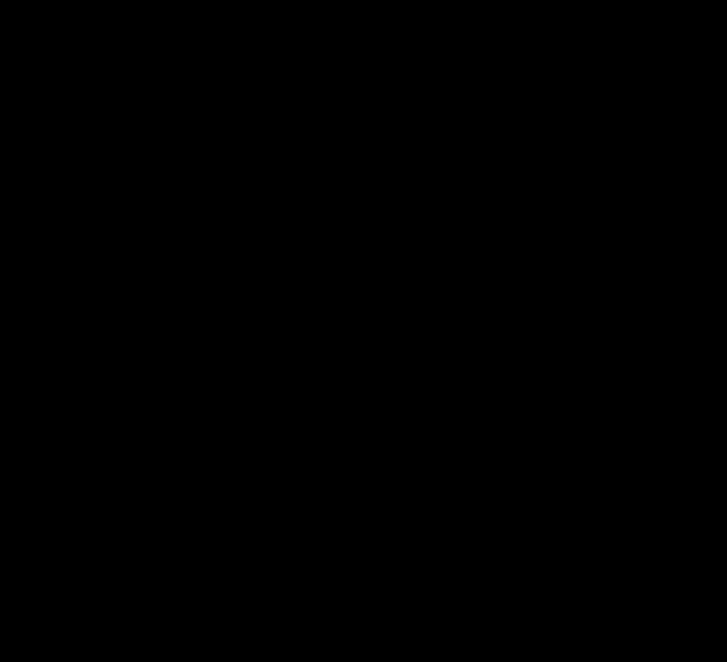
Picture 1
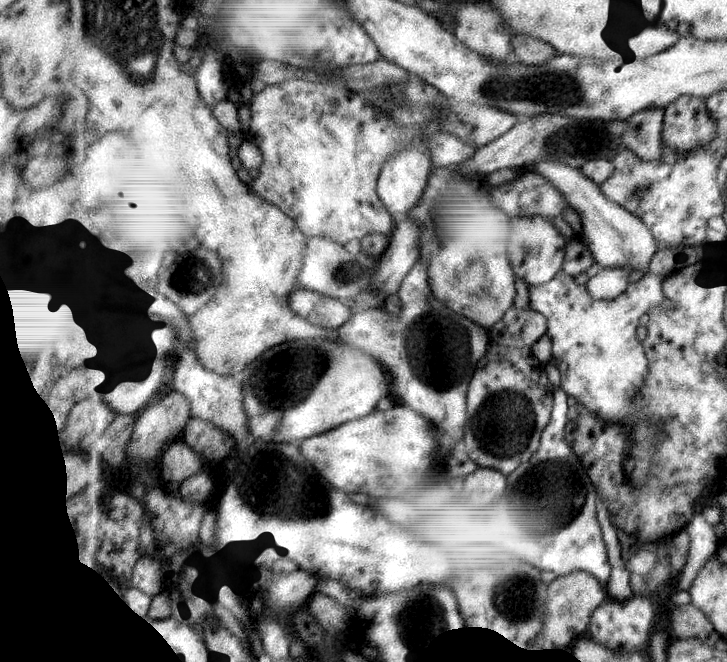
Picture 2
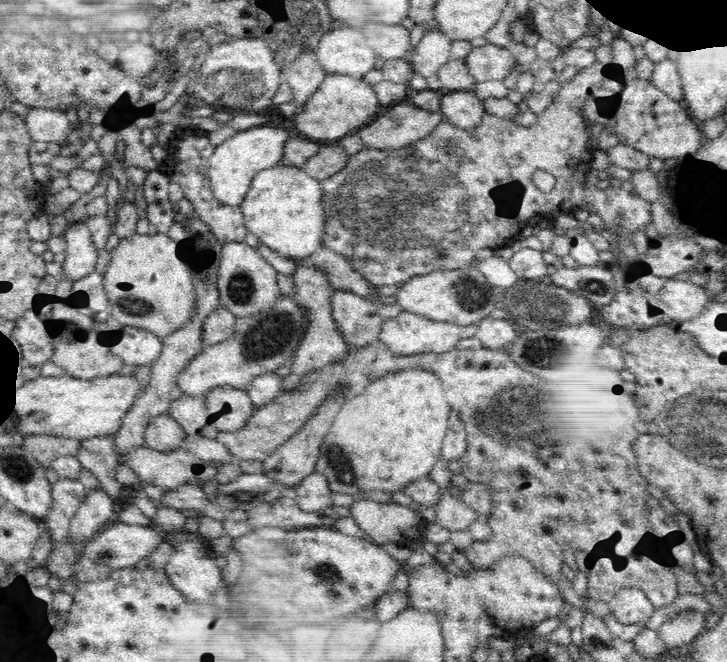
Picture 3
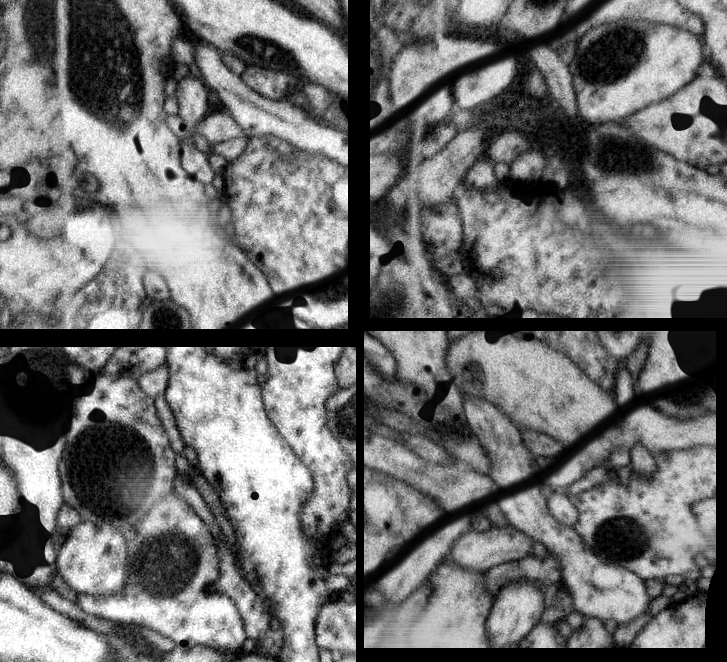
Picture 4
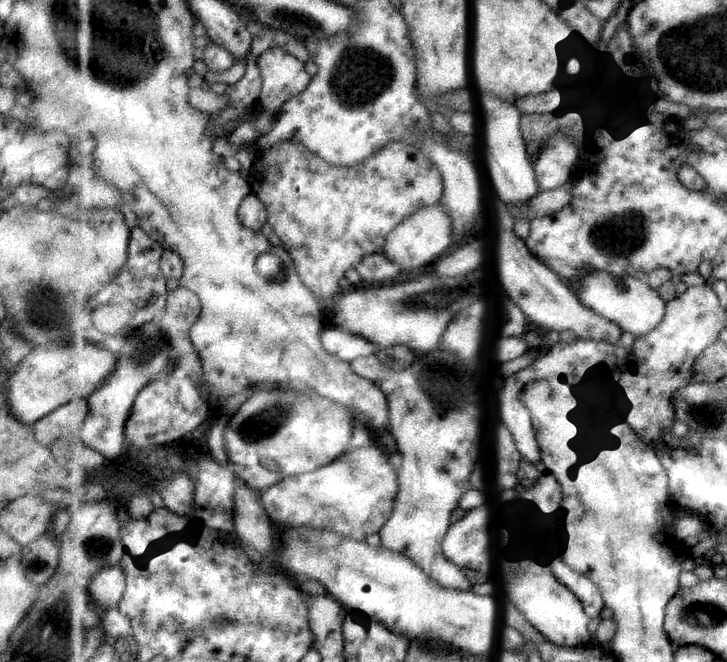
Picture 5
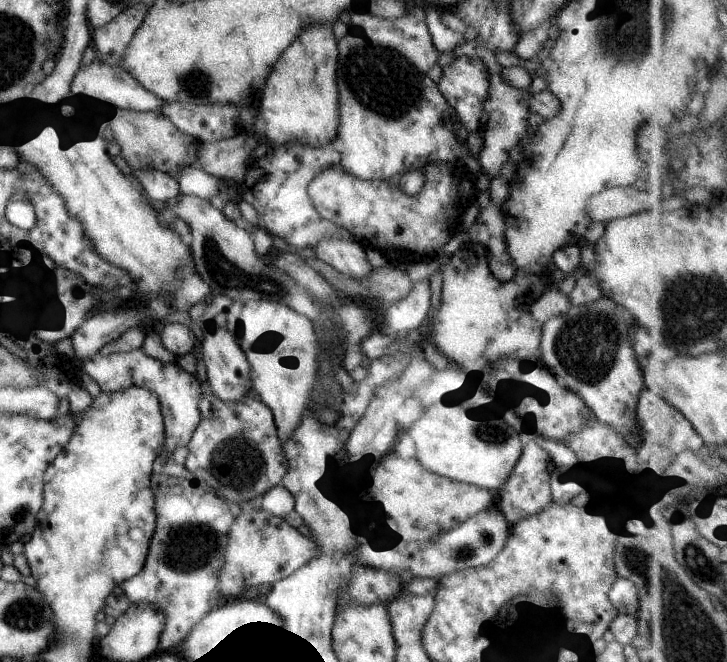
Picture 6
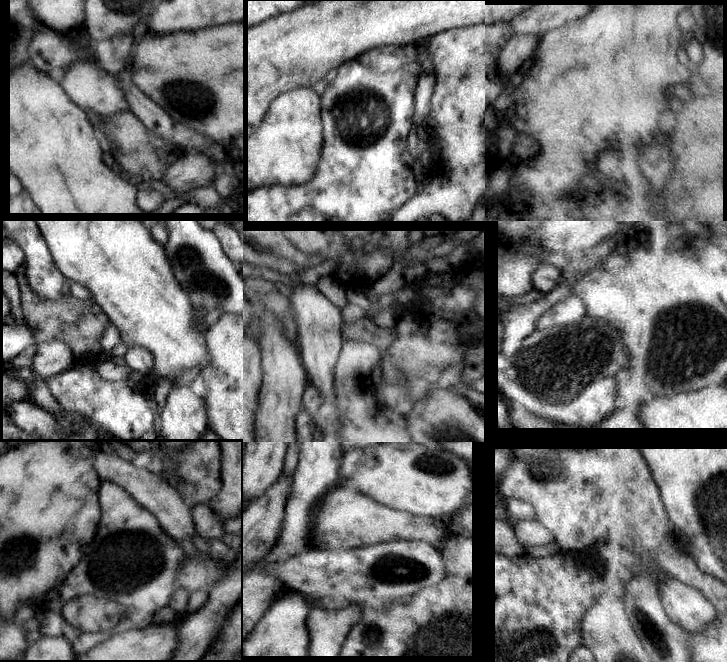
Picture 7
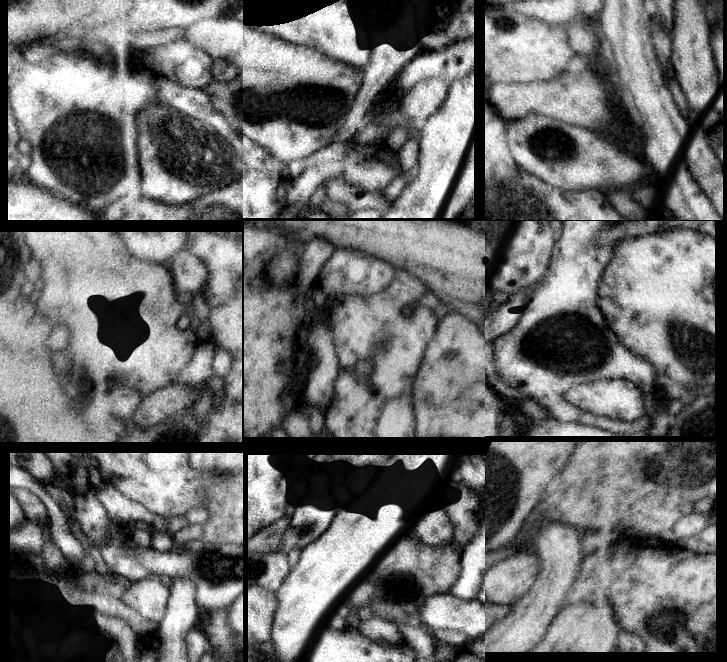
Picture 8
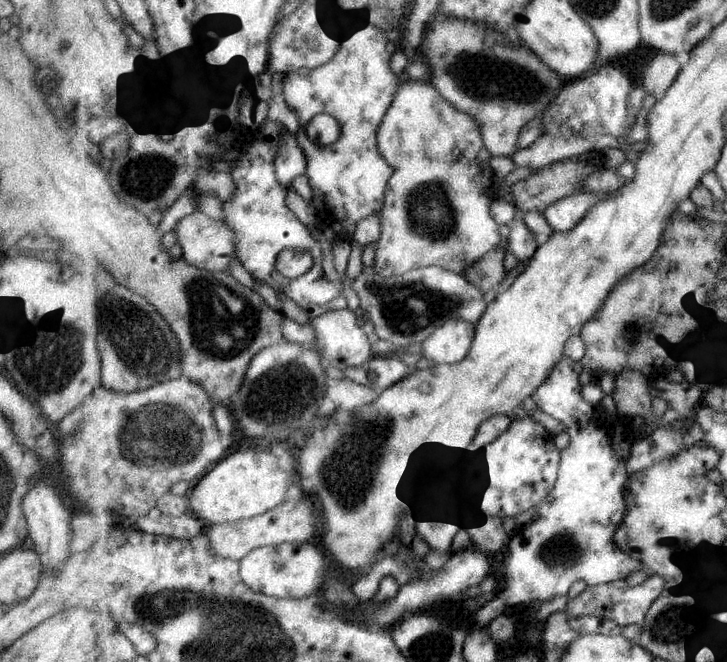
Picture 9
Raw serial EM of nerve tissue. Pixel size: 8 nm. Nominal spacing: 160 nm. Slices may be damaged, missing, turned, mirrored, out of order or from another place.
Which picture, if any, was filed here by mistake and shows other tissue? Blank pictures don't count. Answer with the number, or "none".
3

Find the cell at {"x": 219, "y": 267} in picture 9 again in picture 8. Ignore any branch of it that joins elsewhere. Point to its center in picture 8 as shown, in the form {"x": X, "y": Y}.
{"x": 226, "y": 39}

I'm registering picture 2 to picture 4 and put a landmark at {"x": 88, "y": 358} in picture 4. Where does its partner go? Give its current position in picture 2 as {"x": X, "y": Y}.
{"x": 478, "y": 325}

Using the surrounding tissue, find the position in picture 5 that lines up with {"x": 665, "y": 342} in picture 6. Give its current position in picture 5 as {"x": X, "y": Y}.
{"x": 67, "y": 342}

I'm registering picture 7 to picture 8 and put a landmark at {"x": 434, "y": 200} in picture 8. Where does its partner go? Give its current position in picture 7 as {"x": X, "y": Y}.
{"x": 86, "y": 179}

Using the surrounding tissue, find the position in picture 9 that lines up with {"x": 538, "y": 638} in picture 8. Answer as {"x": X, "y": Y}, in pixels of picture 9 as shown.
{"x": 47, "y": 626}

